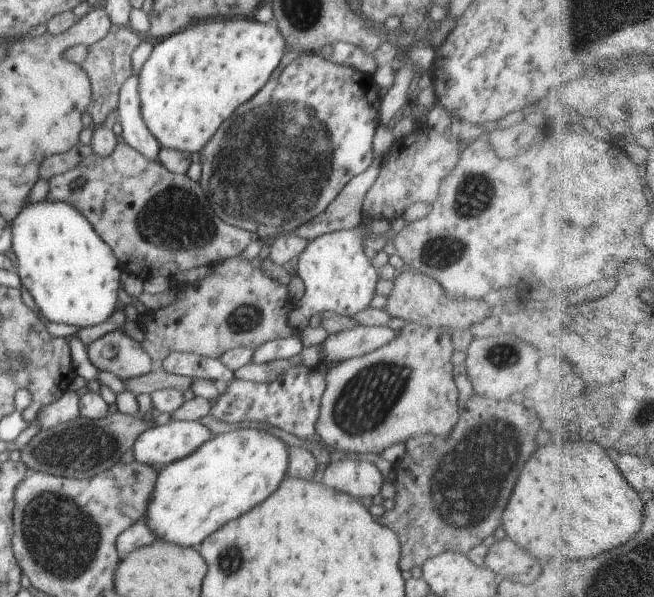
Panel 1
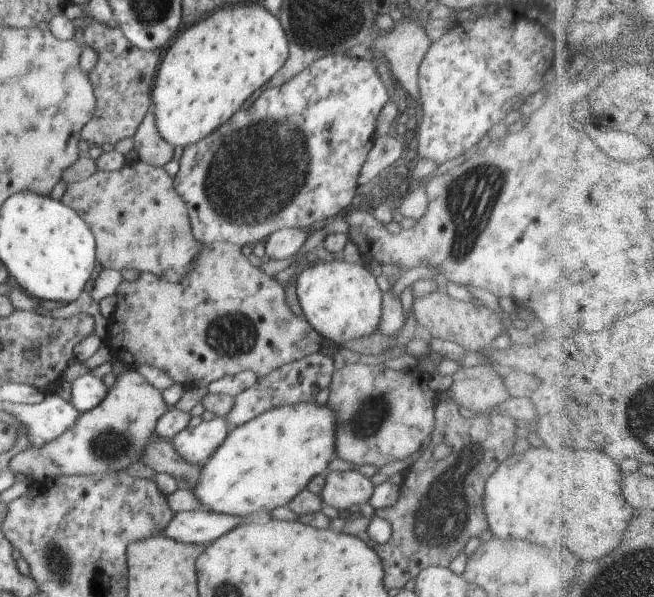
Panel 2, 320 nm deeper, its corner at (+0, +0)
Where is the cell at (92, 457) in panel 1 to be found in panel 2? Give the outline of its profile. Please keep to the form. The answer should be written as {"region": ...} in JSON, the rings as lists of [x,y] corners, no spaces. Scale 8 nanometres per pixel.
{"region":[[[155,436],[155,438],[150,440],[147,444],[147,449],[145,450],[145,455],[141,462],[155,470],[156,475],[164,473],[170,475],[177,482],[178,489],[186,489],[194,493],[194,490],[199,483],[202,465],[192,464],[185,461],[173,447],[171,440]]]}

